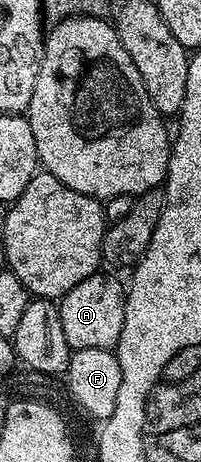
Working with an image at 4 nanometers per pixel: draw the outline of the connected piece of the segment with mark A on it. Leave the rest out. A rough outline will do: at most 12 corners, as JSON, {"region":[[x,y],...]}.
{"region":[[105,272],[58,302],[71,351],[114,350],[124,286]]}

